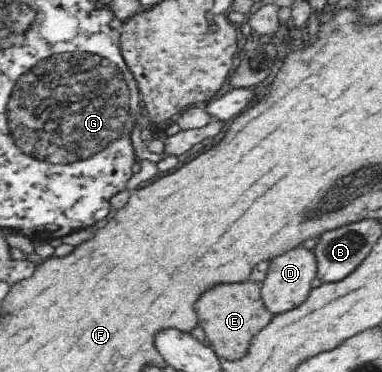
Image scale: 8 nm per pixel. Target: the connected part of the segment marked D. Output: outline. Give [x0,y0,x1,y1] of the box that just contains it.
[261,245,318,315]

